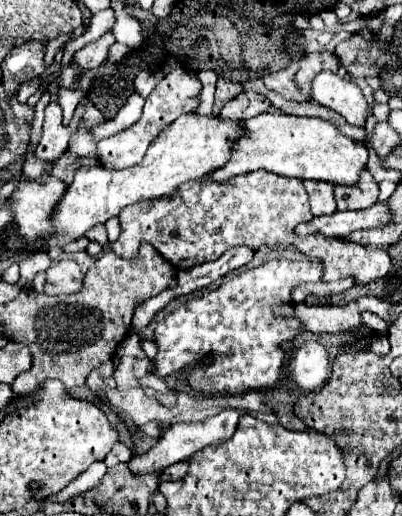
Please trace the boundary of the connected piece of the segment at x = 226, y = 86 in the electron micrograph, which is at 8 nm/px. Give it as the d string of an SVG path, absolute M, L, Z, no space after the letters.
M218 78L218 84L216 84L216 102L214 102L214 114L218 114L222 110L222 106L236 98L238 94L242 92L242 84L236 84L236 82L230 82L230 80L222 80Z

